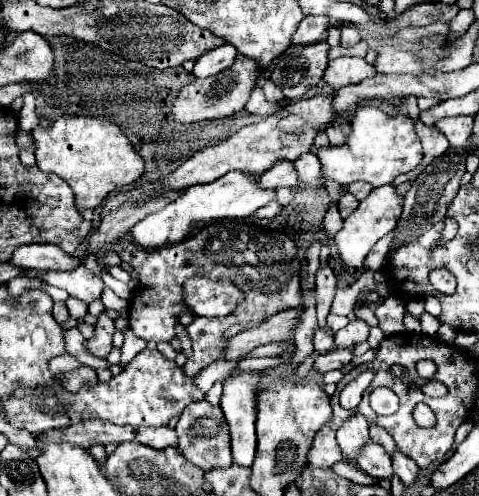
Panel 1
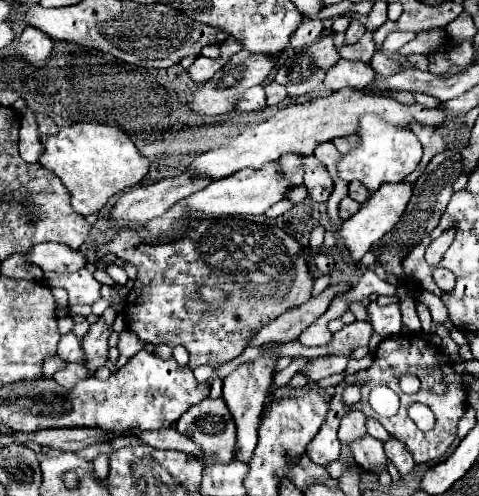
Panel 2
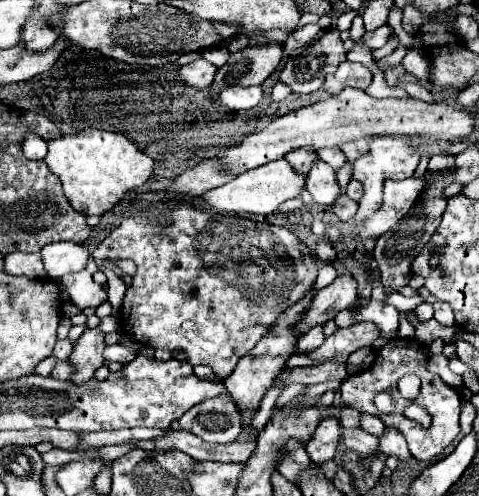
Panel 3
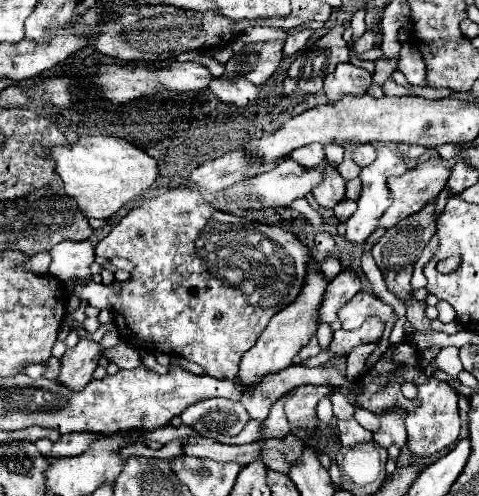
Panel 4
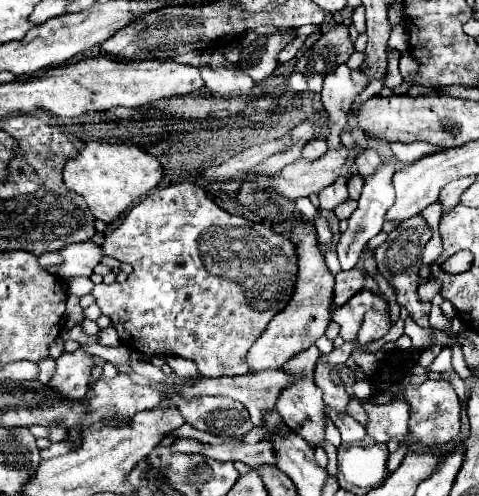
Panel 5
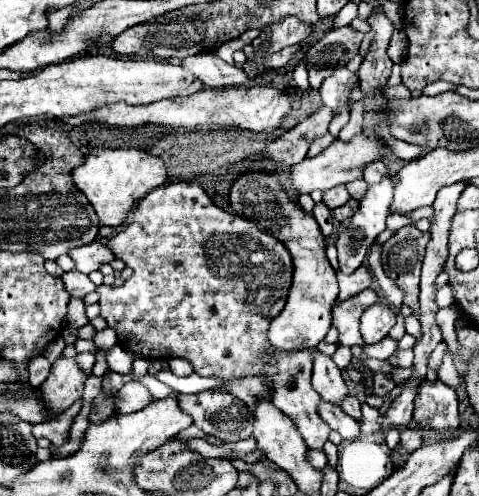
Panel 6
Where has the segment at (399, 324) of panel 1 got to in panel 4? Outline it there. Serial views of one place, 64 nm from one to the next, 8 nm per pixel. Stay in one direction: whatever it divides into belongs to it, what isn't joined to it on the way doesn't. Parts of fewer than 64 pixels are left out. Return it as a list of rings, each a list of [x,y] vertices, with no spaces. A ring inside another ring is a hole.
[[[358,292],[346,306],[340,308],[338,318],[340,318],[344,330],[356,330],[369,314],[375,314],[386,324],[393,317],[394,310],[390,305],[376,298],[374,294]]]

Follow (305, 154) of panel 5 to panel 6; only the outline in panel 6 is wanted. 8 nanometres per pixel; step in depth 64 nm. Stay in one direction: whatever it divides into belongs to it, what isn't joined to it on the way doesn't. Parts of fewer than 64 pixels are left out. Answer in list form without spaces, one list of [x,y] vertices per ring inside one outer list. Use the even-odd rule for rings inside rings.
[[[326,134],[326,136],[320,136],[320,138],[316,138],[314,142],[312,142],[312,146],[310,146],[310,150],[308,150],[308,156],[310,158],[314,158],[314,156],[318,156],[320,152],[324,152],[332,142],[334,142],[336,138],[332,136],[332,134]]]

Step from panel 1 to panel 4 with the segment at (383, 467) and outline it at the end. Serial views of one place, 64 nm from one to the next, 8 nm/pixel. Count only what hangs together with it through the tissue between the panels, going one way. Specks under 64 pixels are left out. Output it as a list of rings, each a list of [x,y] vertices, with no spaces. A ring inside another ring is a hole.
[[[338,420],[338,430],[342,446],[356,446],[358,442],[372,440],[372,432],[362,428],[356,420]]]

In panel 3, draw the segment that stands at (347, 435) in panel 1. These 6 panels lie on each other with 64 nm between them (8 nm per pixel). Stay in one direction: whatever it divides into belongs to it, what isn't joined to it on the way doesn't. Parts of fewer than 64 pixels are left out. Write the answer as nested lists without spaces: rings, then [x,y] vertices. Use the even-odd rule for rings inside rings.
[[[340,408],[340,424],[342,426],[360,426],[360,412],[354,408]]]

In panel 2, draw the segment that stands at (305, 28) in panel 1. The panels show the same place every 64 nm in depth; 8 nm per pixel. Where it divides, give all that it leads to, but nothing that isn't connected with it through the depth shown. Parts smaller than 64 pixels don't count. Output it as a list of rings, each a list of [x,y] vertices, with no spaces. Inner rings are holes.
[[[302,20],[302,24],[298,26],[298,30],[290,36],[290,48],[304,48],[312,42],[316,42],[320,38],[320,34],[324,32],[324,26],[322,26],[322,20]]]

